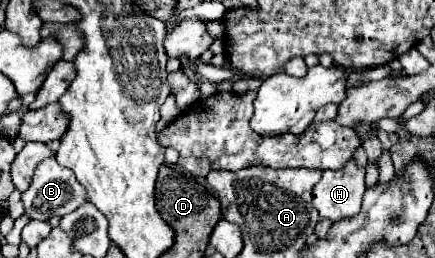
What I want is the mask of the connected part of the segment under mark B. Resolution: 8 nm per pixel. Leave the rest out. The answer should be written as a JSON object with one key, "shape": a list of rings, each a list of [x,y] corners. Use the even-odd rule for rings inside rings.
{"shape":[[[47,158],[35,168],[31,186],[21,194],[21,204],[25,208],[25,214],[31,220],[49,220],[51,216],[69,214],[83,202],[87,202],[85,188],[77,182],[77,178],[73,176],[73,170],[59,166],[55,158]]]}

